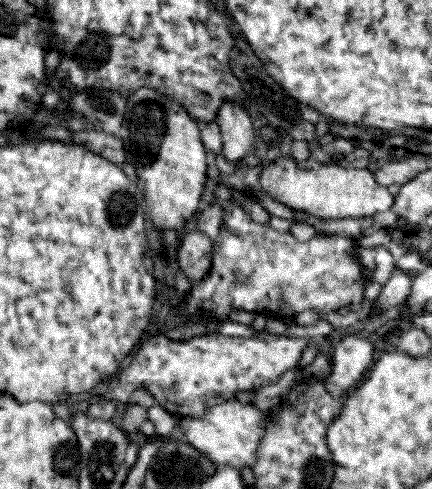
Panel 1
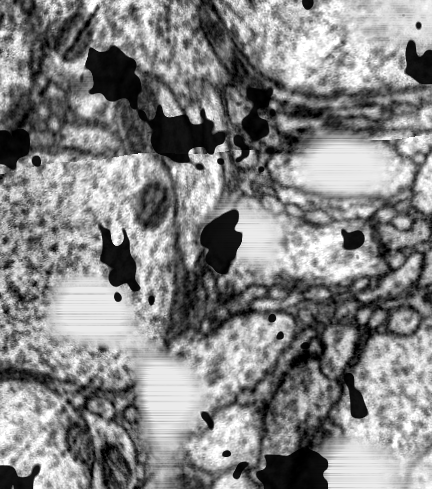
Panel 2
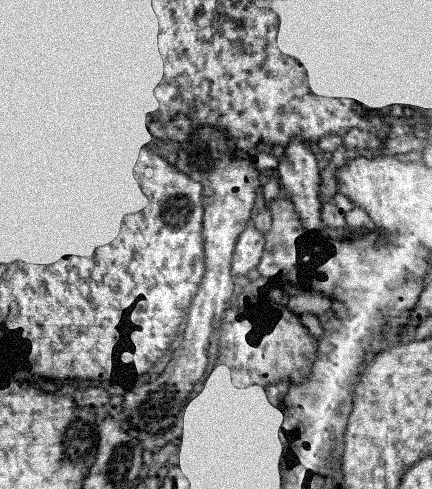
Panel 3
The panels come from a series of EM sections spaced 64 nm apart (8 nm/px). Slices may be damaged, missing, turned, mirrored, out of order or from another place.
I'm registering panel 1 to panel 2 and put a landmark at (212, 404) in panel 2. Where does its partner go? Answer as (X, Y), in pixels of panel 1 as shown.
(216, 399)

